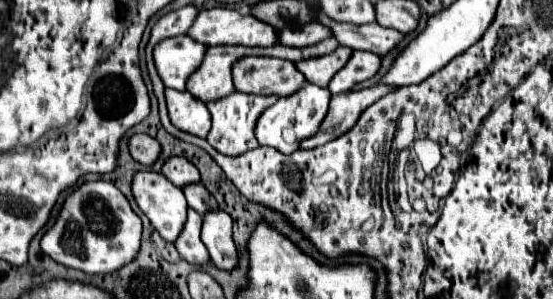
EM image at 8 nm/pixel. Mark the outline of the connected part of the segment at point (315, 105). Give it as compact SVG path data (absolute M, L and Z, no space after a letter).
M305 84L293 96L279 98L271 108L267 108L259 116L259 122L255 124L257 142L261 146L277 148L283 154L295 152L303 138L309 138L309 136L313 136L319 130L319 122L325 118L327 108L329 108L329 98L331 98L329 90L327 88L319 88L315 84Z

